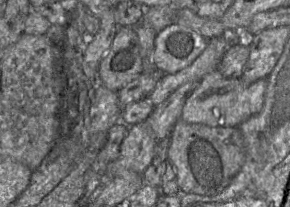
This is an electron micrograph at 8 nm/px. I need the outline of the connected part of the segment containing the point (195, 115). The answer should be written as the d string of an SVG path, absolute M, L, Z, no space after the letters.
M215 68L198 83L185 101L181 119L187 123L199 123L211 127L238 127L249 117L261 111L267 78L244 84L240 78L226 78Z

